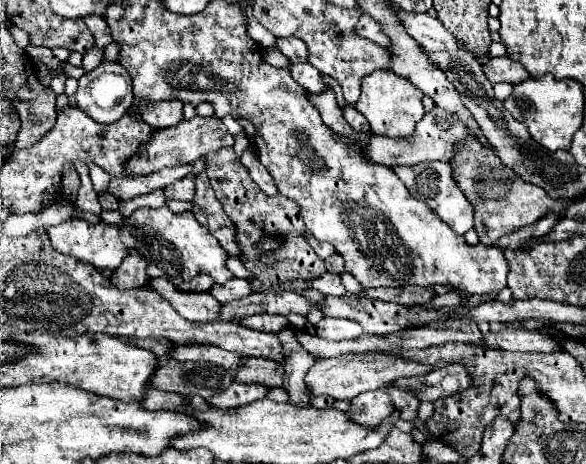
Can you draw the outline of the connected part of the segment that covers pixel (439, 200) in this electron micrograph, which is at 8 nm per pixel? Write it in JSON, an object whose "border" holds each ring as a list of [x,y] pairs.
{"border":[[[420,162],[416,166],[396,166],[396,176],[406,184],[408,192],[414,198],[420,198],[430,210],[434,210],[456,234],[466,234],[474,224],[474,210],[472,204],[466,202],[460,188],[452,178],[452,166],[448,162]]]}

